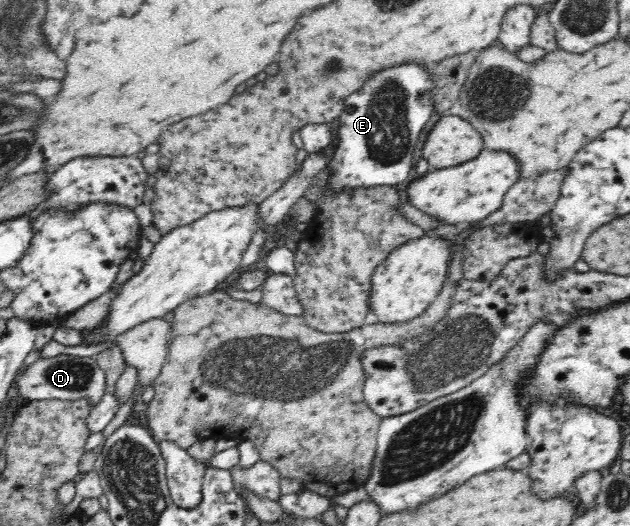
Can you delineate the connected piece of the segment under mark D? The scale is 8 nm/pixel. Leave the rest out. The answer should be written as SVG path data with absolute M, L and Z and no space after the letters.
M60 354L49 359L37 359L17 378L17 386L19 386L20 395L27 398L28 401L87 399L91 408L111 390L107 386L106 374L97 364L97 354L89 357Z

